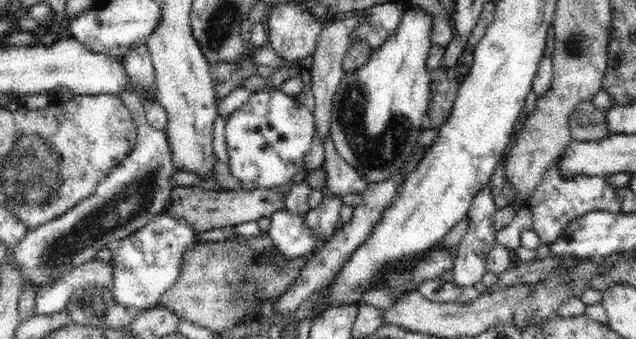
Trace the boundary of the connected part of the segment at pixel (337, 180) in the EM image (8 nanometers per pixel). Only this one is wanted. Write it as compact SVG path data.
M331 135L324 141L324 171L326 172L326 186L323 191L327 195L344 197L346 193L363 193L369 181L354 168L350 168L335 151Z

